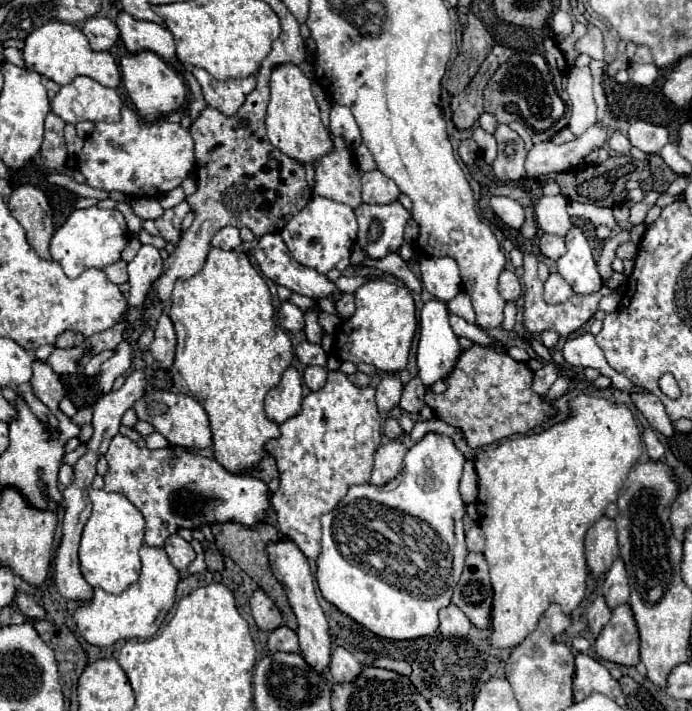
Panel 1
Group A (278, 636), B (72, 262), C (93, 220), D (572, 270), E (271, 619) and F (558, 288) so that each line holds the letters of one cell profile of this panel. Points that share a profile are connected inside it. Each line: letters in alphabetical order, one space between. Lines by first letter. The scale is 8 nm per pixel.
A
B C
D
E
F

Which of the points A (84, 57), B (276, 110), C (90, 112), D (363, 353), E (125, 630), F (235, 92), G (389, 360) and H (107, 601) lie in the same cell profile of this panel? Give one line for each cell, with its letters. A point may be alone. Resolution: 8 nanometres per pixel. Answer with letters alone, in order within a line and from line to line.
A
B
C
D G
E H
F

